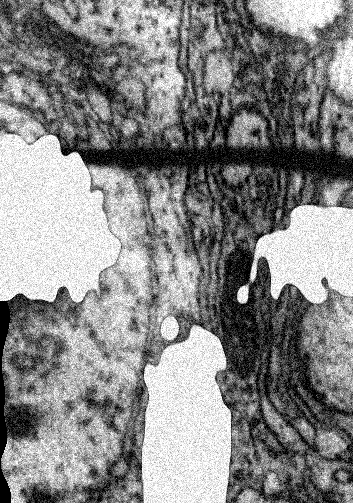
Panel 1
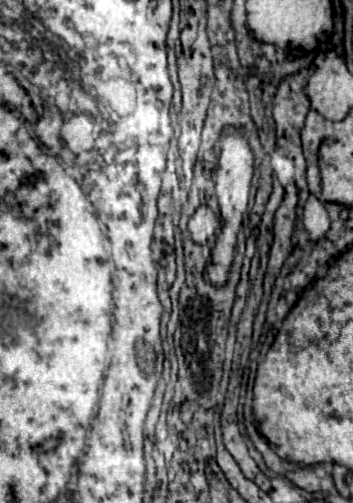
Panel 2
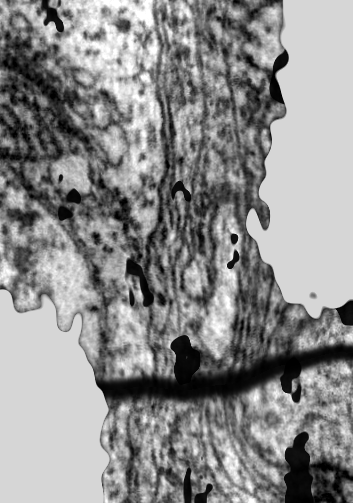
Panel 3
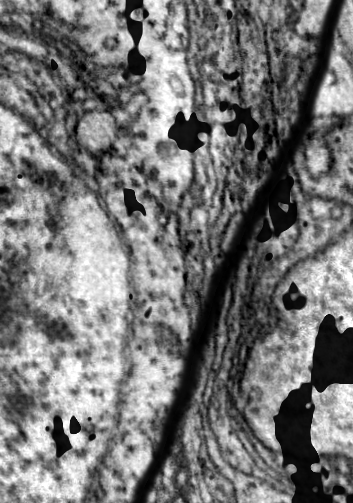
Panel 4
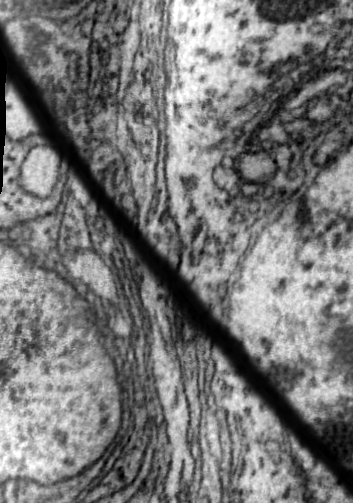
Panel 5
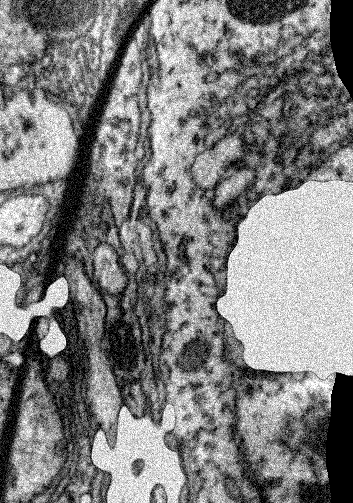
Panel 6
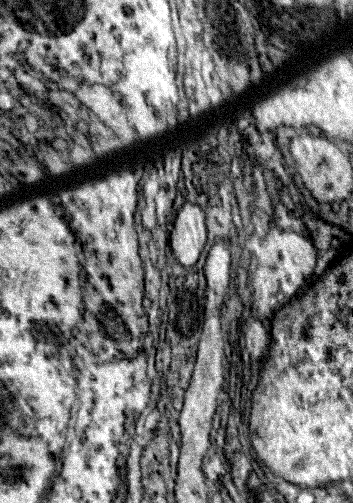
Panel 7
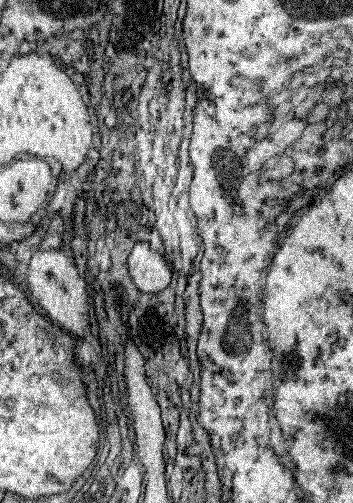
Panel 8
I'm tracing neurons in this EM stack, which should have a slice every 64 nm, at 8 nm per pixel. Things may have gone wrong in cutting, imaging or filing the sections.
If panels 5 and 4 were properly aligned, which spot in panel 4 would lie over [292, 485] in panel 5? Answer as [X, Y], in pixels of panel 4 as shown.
[102, 478]

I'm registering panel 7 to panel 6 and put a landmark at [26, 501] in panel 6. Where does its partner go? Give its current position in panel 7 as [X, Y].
[288, 480]

